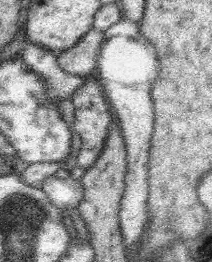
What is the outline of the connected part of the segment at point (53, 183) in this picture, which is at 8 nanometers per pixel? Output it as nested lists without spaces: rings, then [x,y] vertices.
[[[47,177],[42,183],[44,193],[60,210],[74,209],[79,206],[79,201],[84,197],[84,189],[81,180],[71,177],[66,179]]]

